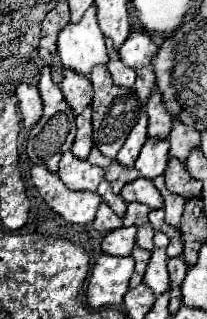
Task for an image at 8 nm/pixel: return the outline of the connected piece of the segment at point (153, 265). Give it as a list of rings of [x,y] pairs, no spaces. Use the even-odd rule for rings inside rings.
[[[156,233],[154,235],[154,251],[152,251],[152,259],[148,263],[148,269],[144,273],[144,285],[150,287],[150,291],[158,297],[166,291],[170,291],[170,279],[168,279],[168,255],[166,255],[166,247],[168,247],[168,237],[164,233]]]

